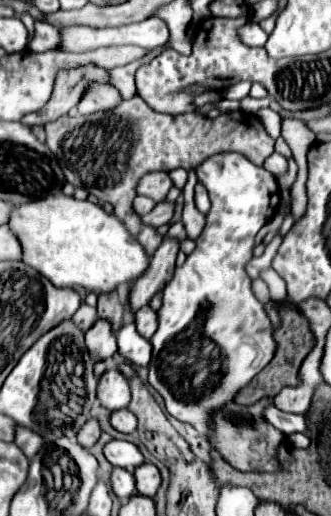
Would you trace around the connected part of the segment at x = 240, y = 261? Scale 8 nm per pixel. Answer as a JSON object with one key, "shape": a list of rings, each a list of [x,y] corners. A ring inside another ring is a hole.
{"shape":[[[241,153],[213,155],[197,167],[197,179],[209,193],[211,211],[207,213],[207,223],[201,237],[195,241],[195,251],[181,267],[175,269],[173,279],[163,289],[163,305],[157,311],[159,327],[151,337],[153,359],[149,363],[149,385],[165,399],[169,415],[189,423],[199,433],[209,435],[211,413],[233,401],[237,391],[241,391],[241,387],[245,387],[273,359],[275,353],[271,321],[259,299],[253,295],[245,265],[253,259],[259,229],[277,213],[281,195],[275,175],[253,165]]]}

